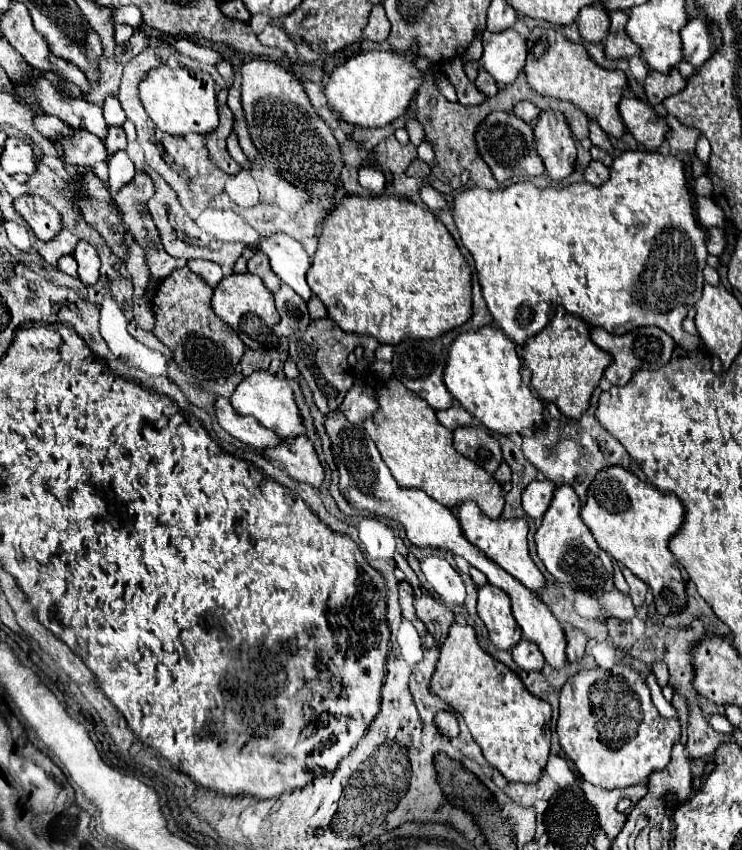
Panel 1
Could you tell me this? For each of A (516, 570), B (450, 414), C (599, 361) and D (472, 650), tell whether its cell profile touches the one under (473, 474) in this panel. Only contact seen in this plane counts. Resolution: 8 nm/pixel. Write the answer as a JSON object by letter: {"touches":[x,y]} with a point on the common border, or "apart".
{"A":{"touches":[478,508]},"B":{"touches":[441,424]},"C":"apart","D":"apart"}

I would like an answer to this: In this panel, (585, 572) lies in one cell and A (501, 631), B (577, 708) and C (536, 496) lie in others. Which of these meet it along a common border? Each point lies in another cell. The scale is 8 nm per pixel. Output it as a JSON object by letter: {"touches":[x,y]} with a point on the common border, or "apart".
{"A":"apart","B":"apart","C":{"touches":[548,506]}}

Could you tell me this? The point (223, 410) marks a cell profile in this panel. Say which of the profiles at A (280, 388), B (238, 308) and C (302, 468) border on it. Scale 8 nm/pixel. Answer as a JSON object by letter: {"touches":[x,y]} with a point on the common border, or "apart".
{"A":{"touches":[255,419]},"B":"apart","C":{"touches":[272,446]}}

